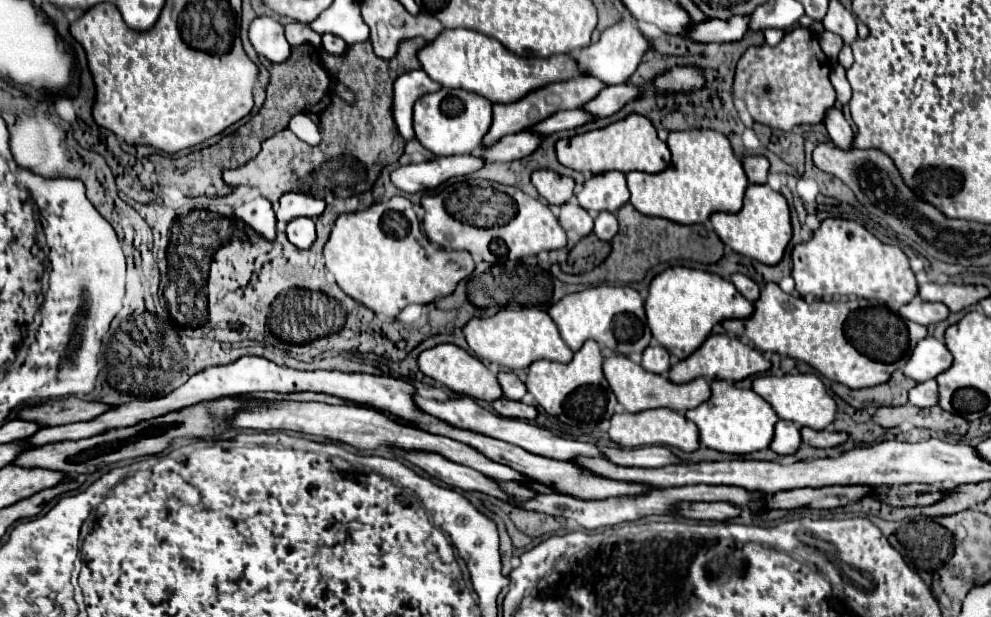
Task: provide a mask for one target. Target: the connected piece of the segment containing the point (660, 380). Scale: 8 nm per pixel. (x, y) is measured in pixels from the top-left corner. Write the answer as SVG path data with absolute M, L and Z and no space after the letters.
M611 355L603 363L603 373L617 397L617 401L625 407L629 413L639 413L647 409L657 409L657 407L669 407L673 411L689 411L701 403L705 403L711 397L711 387L707 379L695 379L683 385L671 383L665 375L655 375L645 371L641 364L633 362L626 355Z

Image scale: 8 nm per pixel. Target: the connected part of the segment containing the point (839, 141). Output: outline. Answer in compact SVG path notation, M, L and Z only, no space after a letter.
M829 109L827 111L827 117L825 117L825 127L829 131L829 137L833 139L833 143L839 147L839 149L853 149L853 129L849 127L849 123L845 121L843 113L839 109Z

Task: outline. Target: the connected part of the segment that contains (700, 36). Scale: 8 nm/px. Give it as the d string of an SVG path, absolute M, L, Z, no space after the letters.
M729 17L727 21L709 19L705 23L693 25L687 37L701 41L701 43L725 43L725 41L739 41L749 31L749 17Z

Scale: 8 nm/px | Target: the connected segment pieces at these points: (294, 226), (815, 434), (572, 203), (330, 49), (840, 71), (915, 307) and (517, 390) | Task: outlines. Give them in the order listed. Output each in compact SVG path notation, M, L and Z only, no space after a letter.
M297 217L287 225L289 241L299 249L309 249L315 241L315 221L309 217Z
M809 427L801 429L803 443L813 447L837 447L847 441L847 433L831 433L831 431L815 431Z
M575 195L571 197L569 203L561 205L559 223L563 225L565 231L575 231L579 237L587 237L593 231L593 217L579 207Z
M325 33L323 35L323 49L327 53L333 53L333 55L343 55L346 51L347 43L337 35L331 35L331 33Z
M841 65L831 67L831 83L837 91L837 101L841 105L847 105L851 101L851 85L849 85L849 81L845 77L845 69Z
M915 297L911 303L903 305L899 309L899 313L903 317L907 317L909 321L915 321L921 325L935 325L935 323L947 319L949 309L941 303L927 303L927 301L921 301L919 297Z
M499 373L499 385L503 389L503 397L507 399L521 401L521 397L527 393L525 389L525 383L515 375L515 373Z

